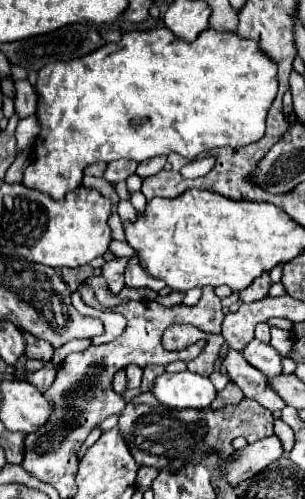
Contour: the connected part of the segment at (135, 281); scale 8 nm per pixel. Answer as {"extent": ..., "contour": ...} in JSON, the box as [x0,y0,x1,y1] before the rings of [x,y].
{"extent":[126,258,166,292],"contour":[[[132,258],[126,266],[126,286],[130,286],[130,288],[150,288],[158,292],[166,287],[166,283],[163,280],[150,278],[150,274],[146,274],[146,270],[142,270],[142,266],[138,266],[138,262],[134,262],[134,258]]]}

